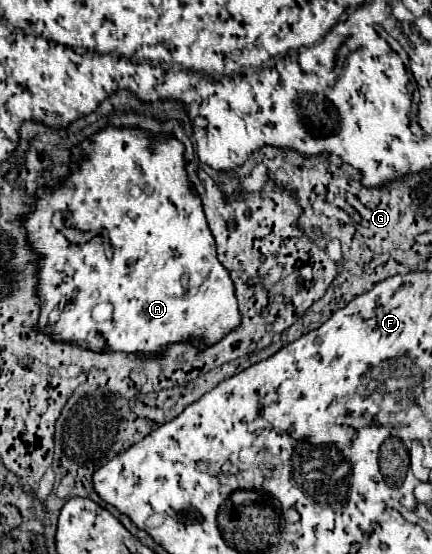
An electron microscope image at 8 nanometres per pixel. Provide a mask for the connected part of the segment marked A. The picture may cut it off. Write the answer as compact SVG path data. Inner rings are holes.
M108 126L99 132L95 132L93 136L89 136L87 140L83 140L79 146L71 148L71 156L75 162L75 170L69 172L67 176L59 178L59 186L41 186L35 192L35 200L31 204L31 212L23 214L23 226L27 230L27 244L29 248L37 254L37 294L41 300L41 314L39 314L39 322L35 326L35 330L47 334L53 342L65 342L65 344L81 344L81 340L85 340L85 336L89 332L99 332L105 340L105 348L113 350L113 352L123 352L123 354L143 354L143 356L163 356L163 352L173 346L173 344L191 344L197 350L205 350L213 344L217 344L219 340L223 340L229 332L233 332L237 326L241 326L241 312L239 312L239 304L237 304L237 296L235 296L235 282L231 280L231 272L219 262L217 258L217 244L215 238L211 234L211 228L207 224L205 212L203 212L203 204L201 204L201 196L195 190L195 184L189 180L187 170L185 170L185 146L175 138L169 136L165 142L155 142L155 134L143 130L143 128L116 128ZM59 210L65 218L65 224L81 234L85 232L93 232L93 240L73 246L69 242L65 242L61 238L59 242L59 232L55 232L51 228L51 216L53 212ZM183 272L189 272L189 288L185 290L179 282ZM99 302L111 302L113 304L113 316L107 322L95 322L91 318L91 310L99 304Z

